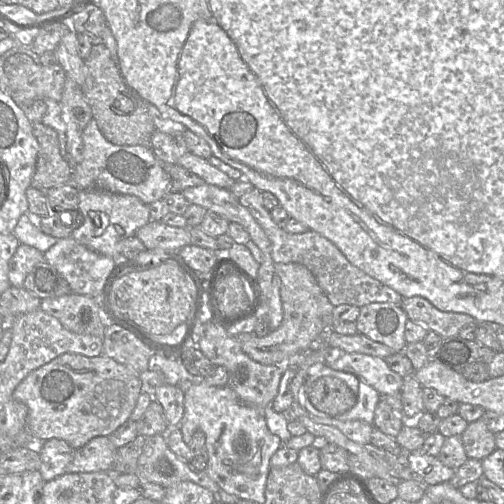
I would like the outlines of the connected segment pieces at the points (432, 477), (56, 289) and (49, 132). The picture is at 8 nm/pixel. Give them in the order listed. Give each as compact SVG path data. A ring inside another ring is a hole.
M421 449L404 454L404 461L414 472L413 479L420 479L425 485L436 485L451 481L456 469L444 465L438 456L425 454Z
M45 261L35 265L27 275L24 288L40 299L56 298L72 293L67 281Z
M42 122L32 124L39 152L31 187L46 192L57 186L72 183L73 165L60 153L57 132Z

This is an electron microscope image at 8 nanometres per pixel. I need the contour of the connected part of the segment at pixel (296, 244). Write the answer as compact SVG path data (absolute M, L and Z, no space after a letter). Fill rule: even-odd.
M240 179L228 188L246 207L262 227L271 242L271 255L274 263L299 263L314 275L319 287L331 304L354 305L359 308L371 303L392 303L400 305L403 297L392 288L354 266L337 246L321 234L308 229L303 233L292 234L280 228L262 203L261 191L246 179Z

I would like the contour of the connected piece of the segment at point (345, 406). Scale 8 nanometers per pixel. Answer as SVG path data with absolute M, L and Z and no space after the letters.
M322 376L311 387L309 399L316 409L328 415L341 415L357 403L357 396L340 378Z

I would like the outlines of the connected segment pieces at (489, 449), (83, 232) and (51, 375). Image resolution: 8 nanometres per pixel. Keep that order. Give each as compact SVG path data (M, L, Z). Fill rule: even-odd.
M482 419L469 423L460 438L469 459L483 460L496 449L496 434L487 428Z
M80 190L78 211L82 215L82 223L72 232L71 237L95 252L114 258L114 267L128 260L120 257L119 242L126 237L135 236L138 229L151 221L149 205L138 197L105 191Z
M65 353L29 373L15 388L13 398L28 408L26 430L31 439L36 441L35 445L56 438L78 450L91 439L109 436L124 424L130 418L140 393L145 389L144 383L134 370L104 354L86 357Z

